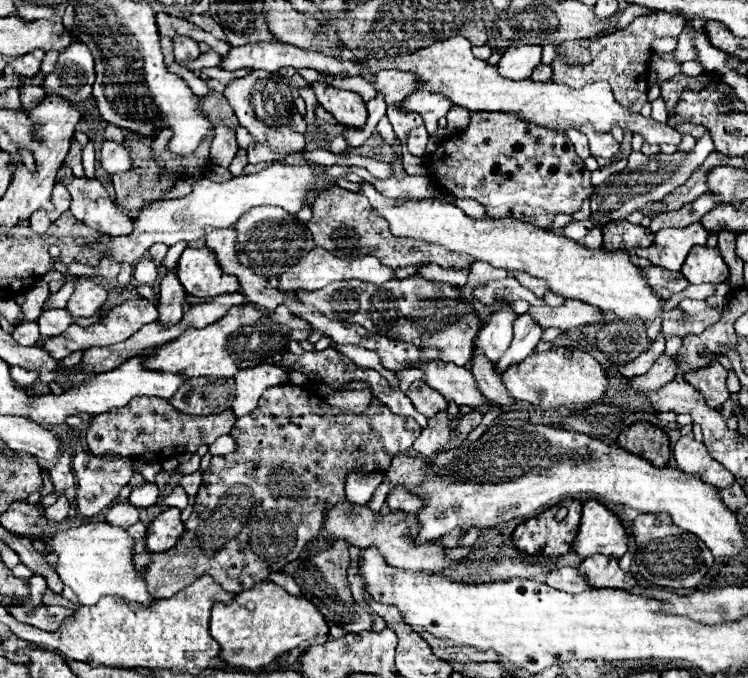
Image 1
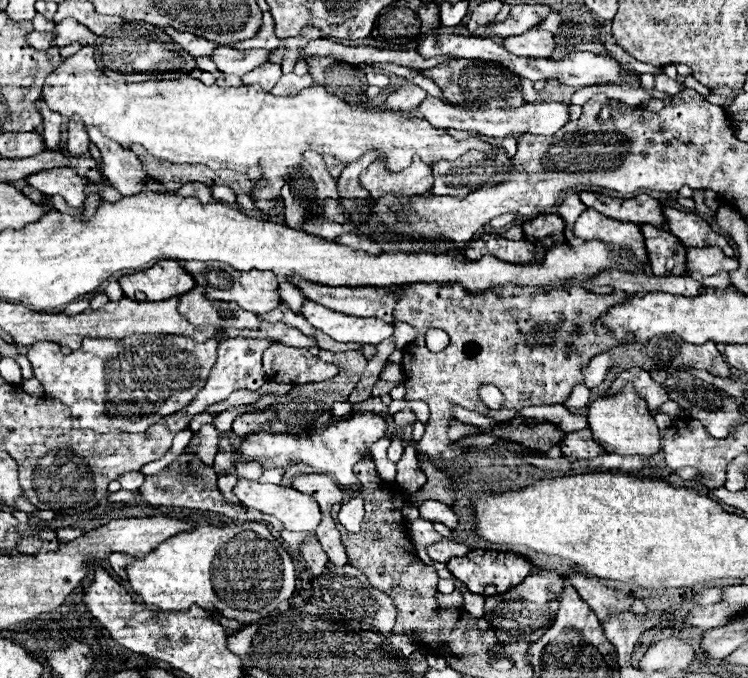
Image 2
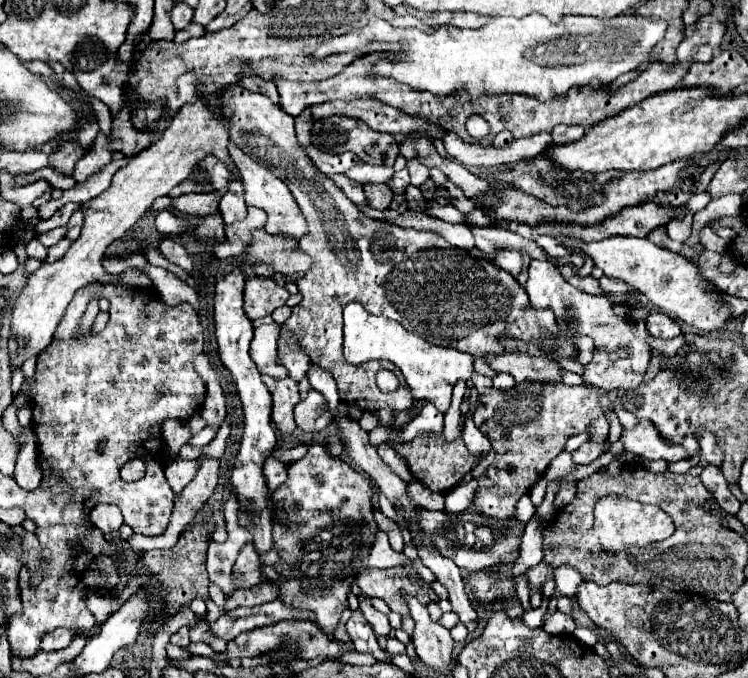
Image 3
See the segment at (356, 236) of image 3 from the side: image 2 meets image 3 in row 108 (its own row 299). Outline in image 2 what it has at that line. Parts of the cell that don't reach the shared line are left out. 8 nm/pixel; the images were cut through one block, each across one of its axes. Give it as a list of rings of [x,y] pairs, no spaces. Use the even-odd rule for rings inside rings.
[[[182,262],[184,268],[192,274],[198,286],[206,290],[206,296],[210,300],[224,300],[224,302],[236,302],[240,308],[250,310],[254,314],[266,314],[278,308],[282,304],[282,298],[278,294],[280,280],[276,274],[264,274],[264,270],[250,270],[248,274],[240,270],[232,270],[232,266],[224,266],[222,262]]]

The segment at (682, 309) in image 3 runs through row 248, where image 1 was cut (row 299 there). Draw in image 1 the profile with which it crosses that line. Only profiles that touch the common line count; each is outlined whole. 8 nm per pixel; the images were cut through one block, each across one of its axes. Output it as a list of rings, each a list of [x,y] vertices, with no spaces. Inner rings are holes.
[[[360,182],[358,194],[370,200],[374,214],[388,220],[390,232],[394,236],[436,242],[446,250],[460,252],[476,262],[490,262],[494,268],[528,272],[530,276],[546,280],[554,294],[588,302],[604,312],[616,312],[620,320],[640,320],[644,324],[650,324],[656,316],[680,322],[686,320],[686,314],[680,306],[664,310],[666,300],[652,290],[652,286],[646,282],[646,276],[642,274],[642,268],[630,262],[630,252],[626,250],[588,250],[586,246],[566,236],[558,236],[550,230],[542,230],[534,224],[524,224],[514,218],[474,220],[454,204],[436,198],[386,198],[370,182]]]

